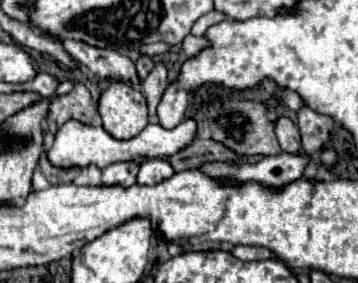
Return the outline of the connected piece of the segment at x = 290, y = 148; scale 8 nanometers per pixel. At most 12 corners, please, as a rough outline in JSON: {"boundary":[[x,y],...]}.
{"boundary":[[290,118],[276,120],[284,152],[300,154],[300,130]]}

